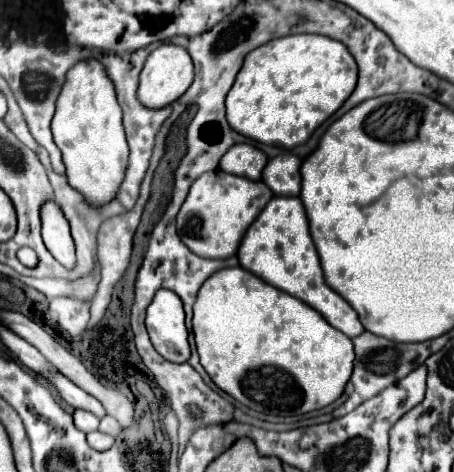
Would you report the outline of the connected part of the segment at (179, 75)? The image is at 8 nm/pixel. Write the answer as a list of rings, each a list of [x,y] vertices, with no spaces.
[[[164,44],[148,56],[148,60],[140,72],[138,100],[140,100],[140,104],[144,104],[146,108],[152,108],[152,110],[170,106],[172,102],[176,102],[176,98],[180,98],[190,88],[192,80],[194,80],[194,66],[192,66],[192,58],[188,56],[188,52],[182,46]]]

